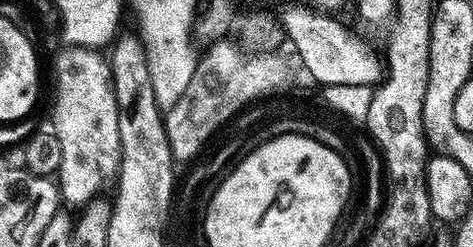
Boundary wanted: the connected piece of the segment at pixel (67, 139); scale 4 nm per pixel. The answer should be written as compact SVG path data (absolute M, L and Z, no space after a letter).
M73 47L65 60L56 64L56 113L52 120L58 142L62 146L62 162L58 173L58 184L65 205L80 208L88 204L108 183L117 179L120 170L119 108L112 88L112 74L109 61L94 48Z

